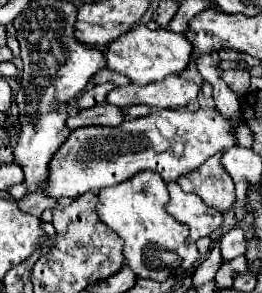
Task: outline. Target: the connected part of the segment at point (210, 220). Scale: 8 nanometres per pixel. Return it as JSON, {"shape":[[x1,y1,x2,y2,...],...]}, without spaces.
{"shape":[[171,182,167,214,189,226,189,242,195,242,201,236,209,236,213,230,221,228,223,214,215,206,207,206,197,194,185,194,179,184]]}

